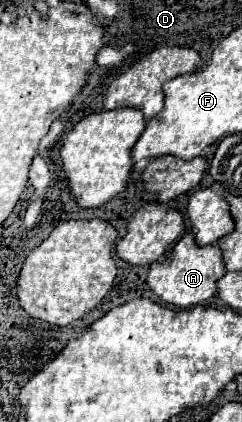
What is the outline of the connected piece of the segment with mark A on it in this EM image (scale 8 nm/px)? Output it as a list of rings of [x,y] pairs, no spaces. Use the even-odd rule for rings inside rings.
[[[186,233],[172,249],[170,257],[166,257],[164,263],[152,263],[150,273],[148,273],[148,287],[152,289],[154,295],[158,295],[164,303],[176,305],[180,309],[190,309],[194,305],[200,305],[208,301],[216,293],[216,283],[218,279],[226,273],[224,261],[222,261],[222,251],[218,245],[208,245],[200,247],[194,241],[192,233]]]

